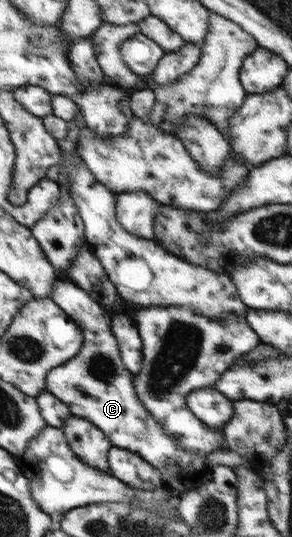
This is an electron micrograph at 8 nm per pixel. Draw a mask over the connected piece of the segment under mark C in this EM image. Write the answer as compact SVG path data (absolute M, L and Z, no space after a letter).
M59 275L52 284L48 297L62 307L70 318L75 318L79 326L83 326L83 354L79 354L79 358L70 358L71 362L55 366L51 374L46 374L46 391L62 401L73 417L85 418L94 423L113 446L130 450L146 459L159 471L165 487L177 490L180 496L200 491L213 475L205 465L204 455L183 450L162 431L162 427L142 405L134 390L133 374L122 362L117 339L99 304L75 283Z

